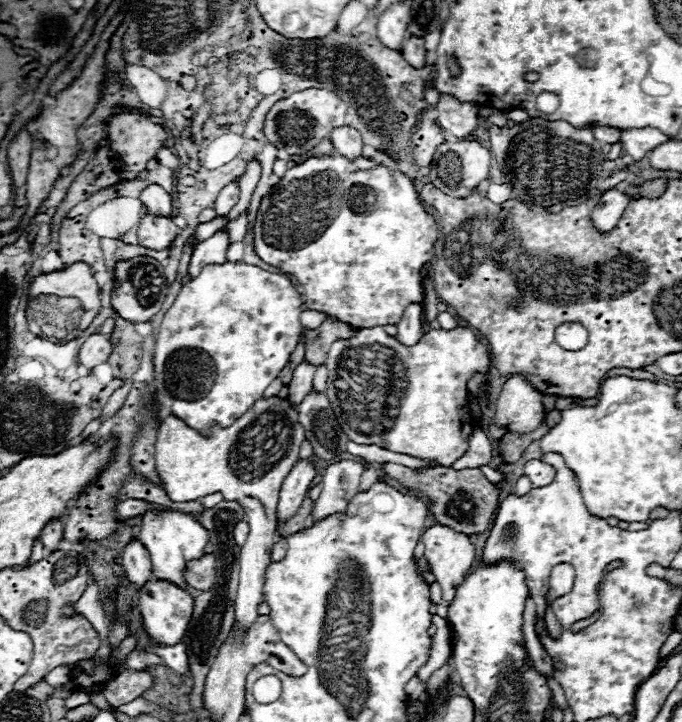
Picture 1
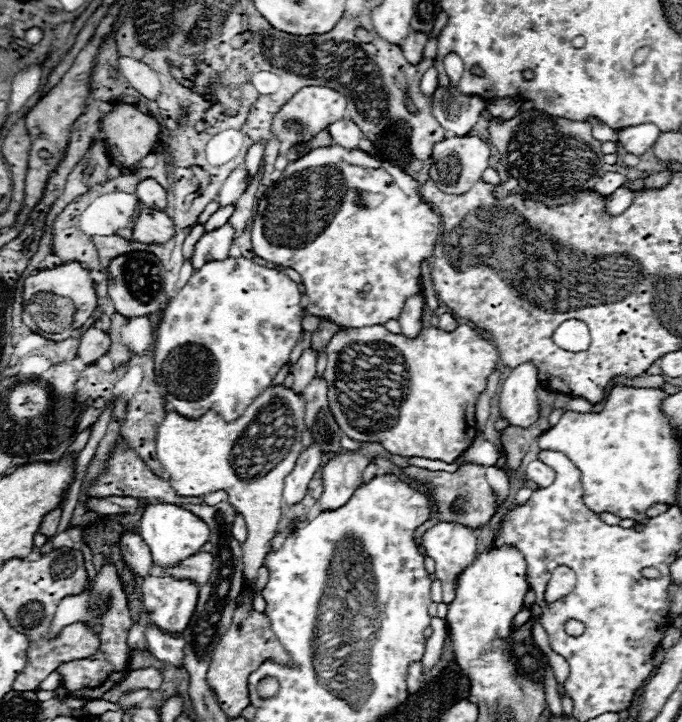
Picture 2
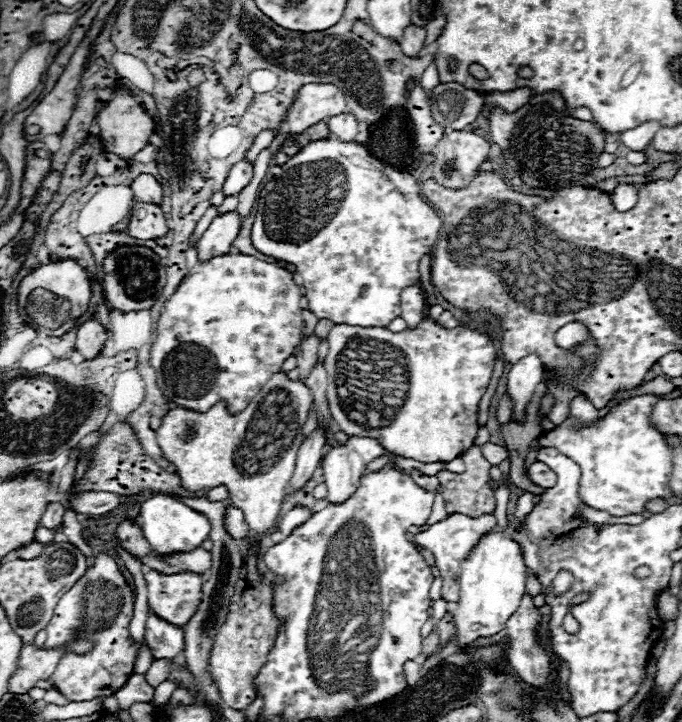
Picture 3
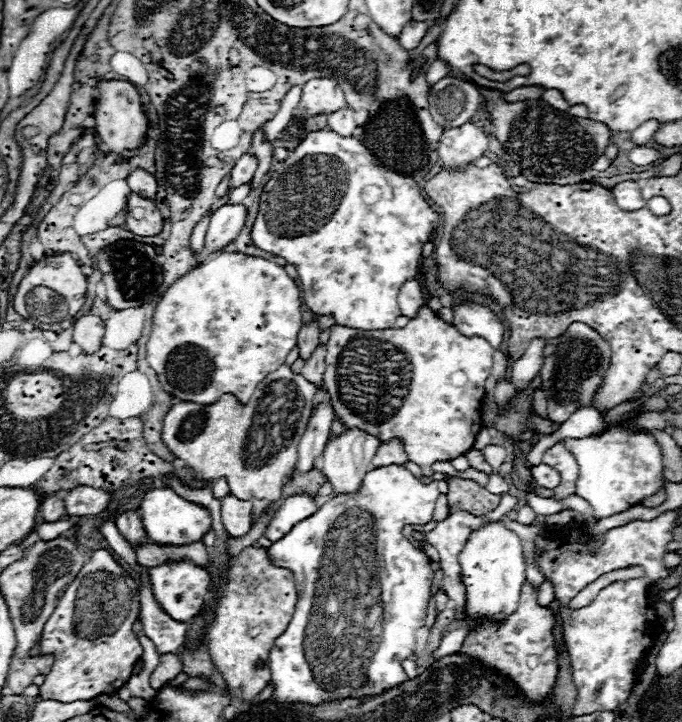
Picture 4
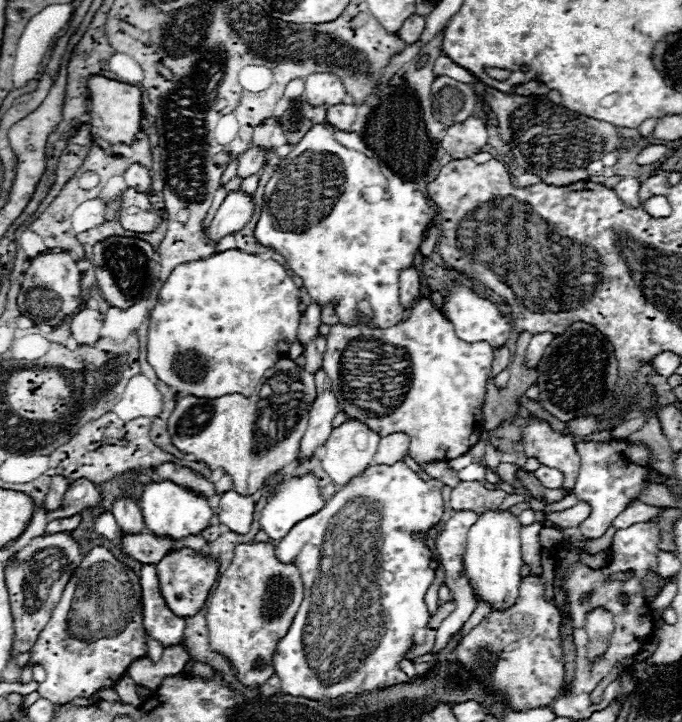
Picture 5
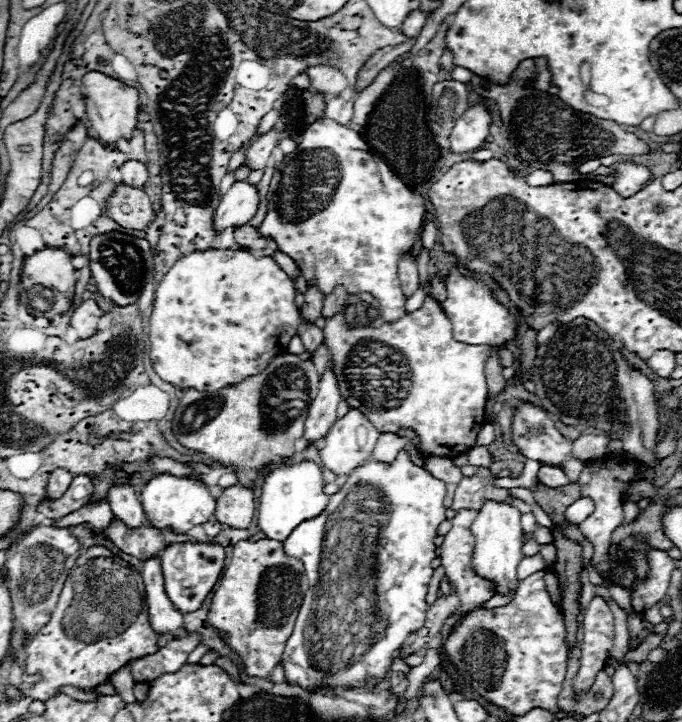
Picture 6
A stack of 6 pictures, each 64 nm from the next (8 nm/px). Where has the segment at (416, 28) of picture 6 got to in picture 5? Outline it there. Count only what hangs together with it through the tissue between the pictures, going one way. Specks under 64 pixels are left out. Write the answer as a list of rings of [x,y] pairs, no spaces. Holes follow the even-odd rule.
[[[412,14],[412,16],[402,24],[402,28],[400,28],[398,36],[400,36],[404,42],[414,44],[414,42],[418,42],[418,38],[420,38],[420,34],[422,34],[424,26],[426,26],[426,20],[424,20],[422,16]]]

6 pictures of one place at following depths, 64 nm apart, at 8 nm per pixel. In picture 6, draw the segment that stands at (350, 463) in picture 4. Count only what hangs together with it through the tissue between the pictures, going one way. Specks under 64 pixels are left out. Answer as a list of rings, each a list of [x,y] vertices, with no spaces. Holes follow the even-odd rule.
[[[350,408],[322,440],[320,458],[324,468],[338,476],[348,476],[372,456],[378,434],[380,432],[360,410]]]

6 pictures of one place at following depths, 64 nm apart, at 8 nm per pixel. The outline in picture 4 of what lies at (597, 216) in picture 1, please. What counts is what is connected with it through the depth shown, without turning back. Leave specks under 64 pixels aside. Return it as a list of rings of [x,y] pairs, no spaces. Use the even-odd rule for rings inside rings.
[[[626,180],[626,182],[620,182],[612,188],[612,194],[616,198],[616,204],[622,208],[622,210],[640,210],[642,206],[646,206],[646,200],[642,200],[640,196],[640,188],[638,188],[638,182],[634,180]]]

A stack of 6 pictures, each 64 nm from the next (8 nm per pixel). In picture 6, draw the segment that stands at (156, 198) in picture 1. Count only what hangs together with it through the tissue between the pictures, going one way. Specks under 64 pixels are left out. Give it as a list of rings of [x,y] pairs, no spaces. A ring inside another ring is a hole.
[[[128,160],[120,166],[120,174],[122,174],[122,182],[124,184],[132,184],[136,188],[142,188],[148,180],[148,170],[142,162],[138,160]]]

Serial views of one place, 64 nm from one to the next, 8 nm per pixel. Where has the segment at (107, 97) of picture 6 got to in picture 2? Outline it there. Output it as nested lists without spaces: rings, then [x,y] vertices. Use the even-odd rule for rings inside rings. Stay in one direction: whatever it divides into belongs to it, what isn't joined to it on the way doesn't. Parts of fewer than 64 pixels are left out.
[[[120,100],[114,102],[114,108],[102,116],[100,126],[102,126],[102,132],[104,132],[106,148],[126,168],[132,168],[140,158],[144,158],[154,148],[154,140],[160,134],[160,126],[152,116],[140,112],[134,104],[126,104],[126,102],[120,102]]]

